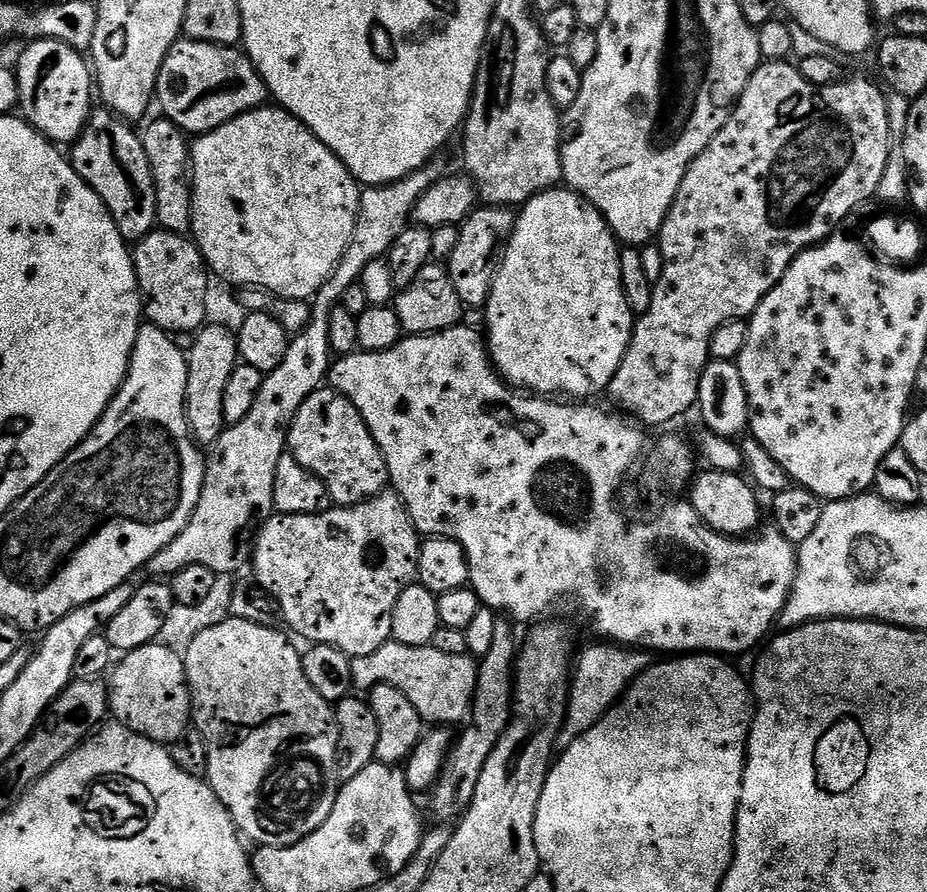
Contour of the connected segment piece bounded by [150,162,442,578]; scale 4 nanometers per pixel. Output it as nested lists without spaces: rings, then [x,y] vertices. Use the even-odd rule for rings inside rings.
[[[429,162],[423,168],[419,168],[414,174],[406,178],[396,180],[392,184],[373,184],[365,187],[360,194],[360,205],[356,215],[356,225],[354,226],[354,238],[350,246],[346,246],[346,254],[334,266],[330,278],[326,278],[323,286],[316,291],[314,299],[311,301],[312,317],[304,329],[295,333],[289,339],[286,358],[273,372],[265,375],[262,382],[262,390],[258,390],[258,398],[254,401],[254,406],[242,422],[230,424],[225,427],[224,433],[216,439],[216,443],[211,445],[206,456],[204,465],[204,485],[202,494],[198,498],[198,506],[186,522],[186,526],[175,536],[171,542],[162,549],[157,556],[152,559],[151,571],[157,572],[157,577],[170,578],[178,570],[186,570],[186,566],[206,566],[206,570],[214,570],[219,573],[239,573],[239,568],[248,568],[254,555],[254,541],[256,533],[260,530],[260,525],[273,515],[274,509],[274,470],[278,470],[278,458],[286,455],[288,447],[288,429],[292,426],[292,419],[296,417],[296,411],[327,381],[328,369],[332,366],[334,353],[330,346],[330,322],[328,316],[335,309],[340,307],[340,299],[350,290],[350,286],[359,284],[362,270],[370,262],[387,257],[388,252],[394,246],[398,234],[402,234],[405,228],[409,227],[412,220],[412,211],[416,205],[416,200],[434,186],[434,182],[439,180],[442,169],[436,162]]]

